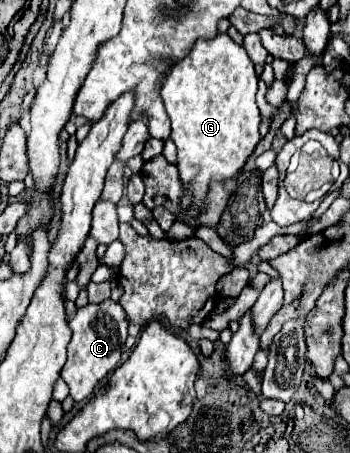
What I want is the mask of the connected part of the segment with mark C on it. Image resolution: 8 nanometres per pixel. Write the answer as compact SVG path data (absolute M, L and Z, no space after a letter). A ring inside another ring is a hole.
M106 299L96 305L88 303L80 307L68 325L72 329L72 341L68 345L68 361L60 375L68 383L74 401L80 401L94 391L94 387L102 377L106 377L112 369L118 367L124 341L128 337L128 321L126 321L126 311L118 301Z

